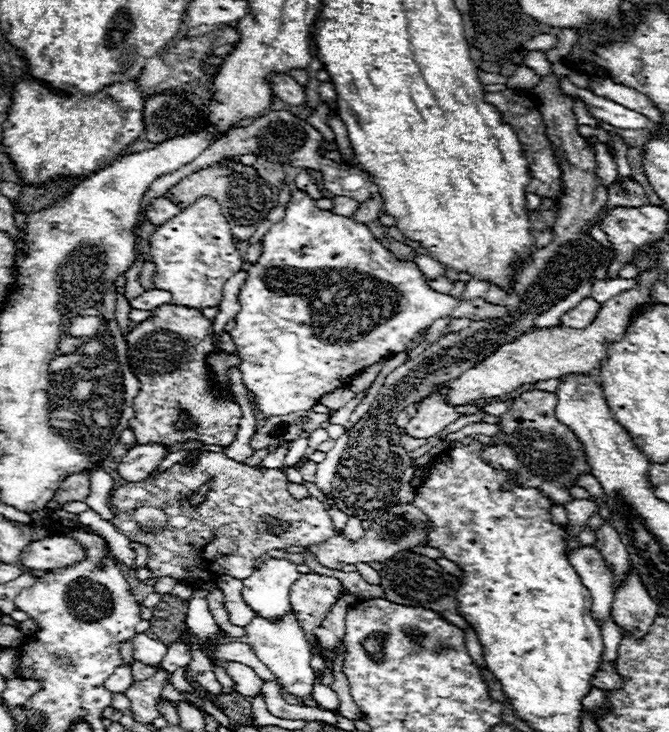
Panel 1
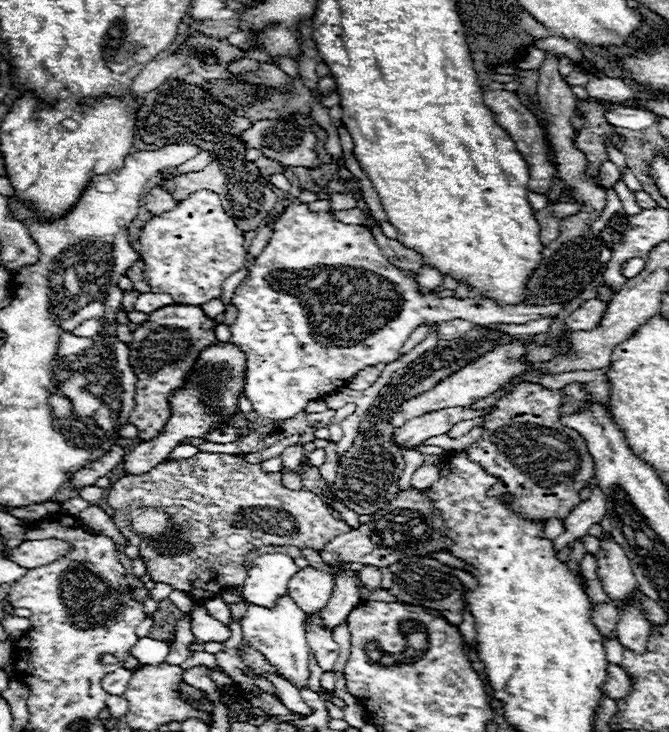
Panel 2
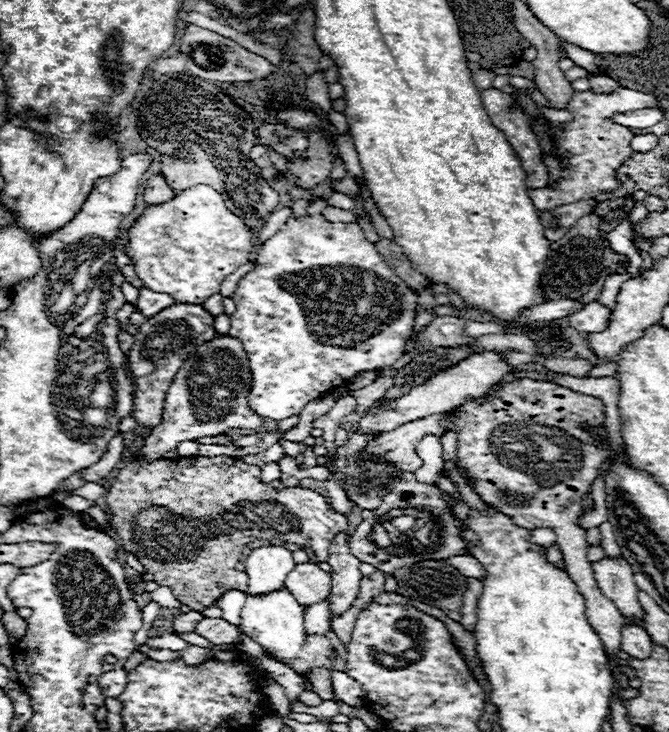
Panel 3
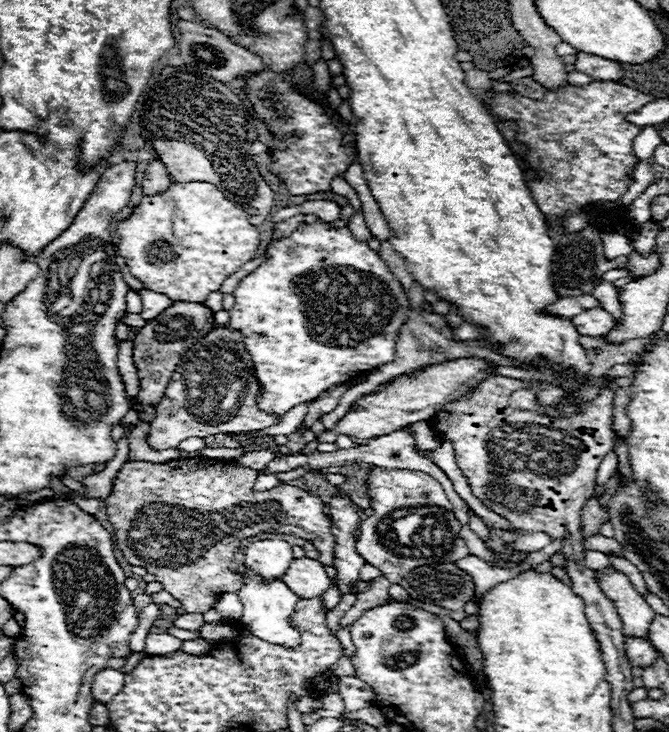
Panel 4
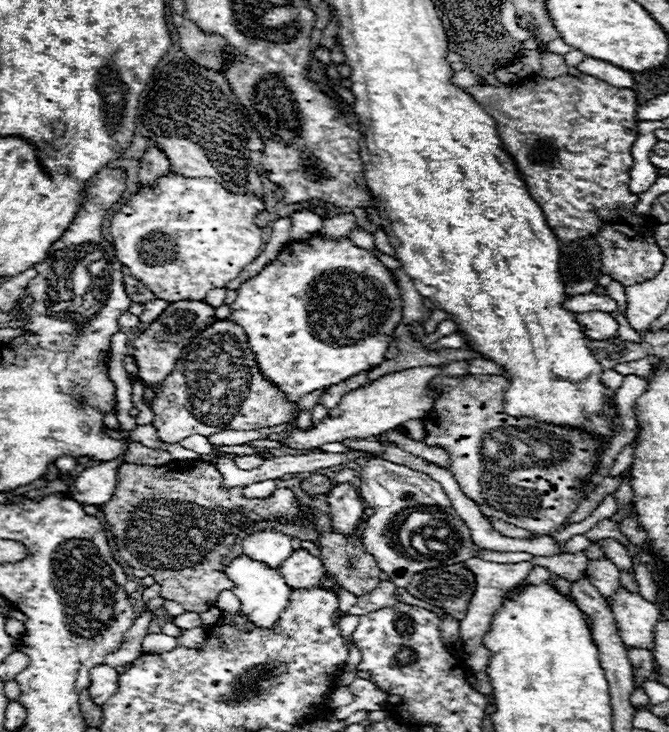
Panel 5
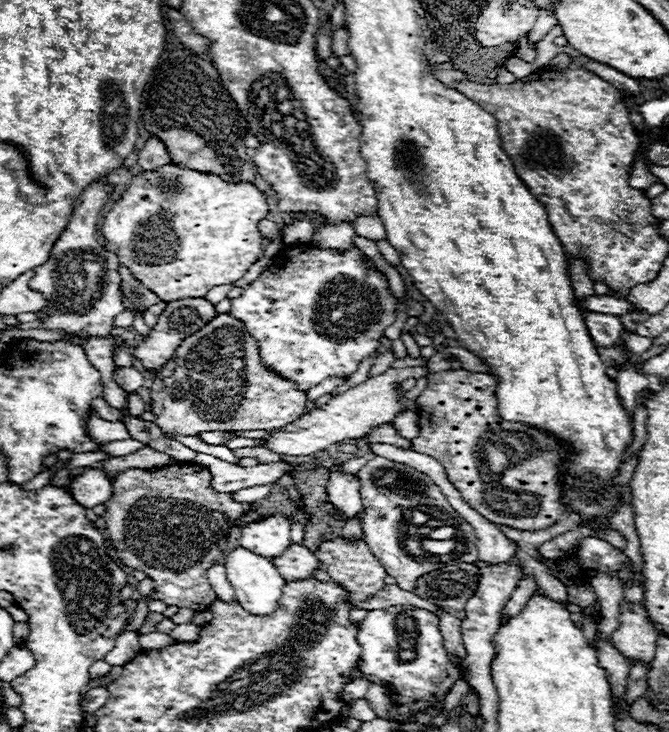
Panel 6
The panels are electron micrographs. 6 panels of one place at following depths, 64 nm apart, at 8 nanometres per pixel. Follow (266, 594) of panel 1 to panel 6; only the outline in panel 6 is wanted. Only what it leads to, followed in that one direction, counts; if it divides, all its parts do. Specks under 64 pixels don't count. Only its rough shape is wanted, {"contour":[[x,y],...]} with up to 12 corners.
{"contour":[[282,514],[252,522],[240,546],[274,560],[290,546]]}

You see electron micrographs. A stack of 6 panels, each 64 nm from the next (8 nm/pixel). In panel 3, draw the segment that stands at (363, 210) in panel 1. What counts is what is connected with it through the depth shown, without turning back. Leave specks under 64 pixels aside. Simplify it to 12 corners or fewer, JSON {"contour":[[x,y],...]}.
{"contour":[[326,206],[322,210],[330,222],[354,222],[354,210]]}

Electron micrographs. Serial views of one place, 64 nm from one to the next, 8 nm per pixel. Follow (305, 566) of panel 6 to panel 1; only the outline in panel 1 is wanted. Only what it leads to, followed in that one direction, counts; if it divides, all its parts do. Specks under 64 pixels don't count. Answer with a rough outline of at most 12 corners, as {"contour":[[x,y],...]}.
{"contour":[[302,574],[290,604],[304,632],[314,632],[338,602],[338,578]]}

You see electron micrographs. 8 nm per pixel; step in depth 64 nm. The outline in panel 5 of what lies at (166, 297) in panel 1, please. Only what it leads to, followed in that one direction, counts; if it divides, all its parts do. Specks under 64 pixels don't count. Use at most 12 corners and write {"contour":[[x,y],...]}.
{"contour":[[162,298],[146,302],[140,320],[150,324],[168,308]]}

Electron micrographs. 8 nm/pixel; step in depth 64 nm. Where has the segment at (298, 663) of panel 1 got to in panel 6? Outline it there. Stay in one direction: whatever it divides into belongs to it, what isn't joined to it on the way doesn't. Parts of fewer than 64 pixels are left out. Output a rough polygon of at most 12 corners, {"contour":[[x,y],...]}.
{"contour":[[238,546],[226,556],[244,610],[268,616],[286,580],[270,560]]}

